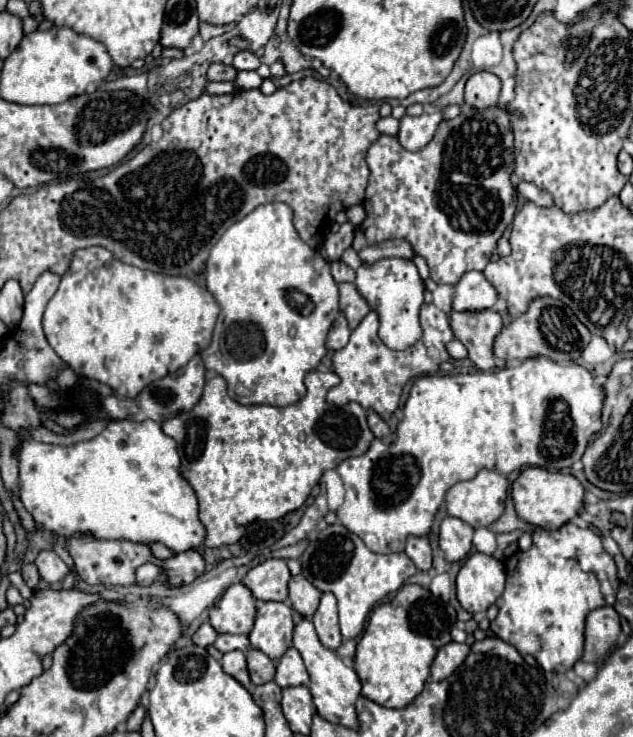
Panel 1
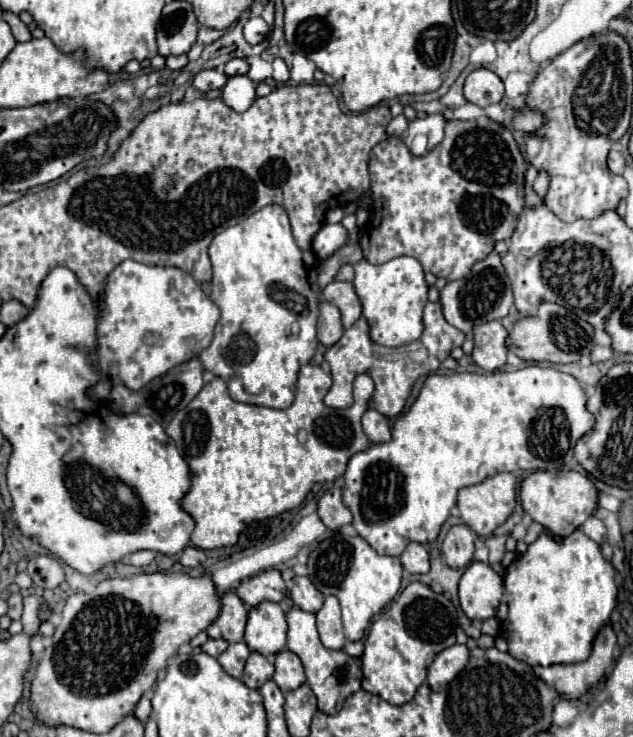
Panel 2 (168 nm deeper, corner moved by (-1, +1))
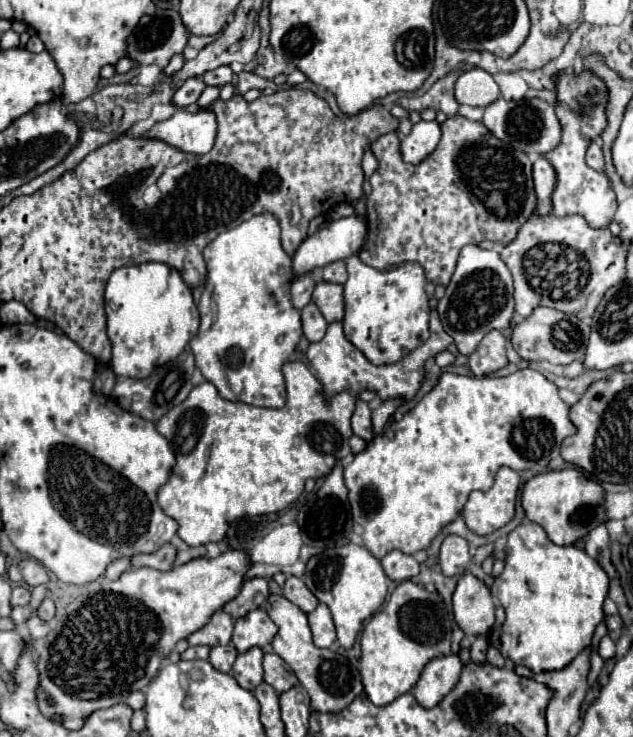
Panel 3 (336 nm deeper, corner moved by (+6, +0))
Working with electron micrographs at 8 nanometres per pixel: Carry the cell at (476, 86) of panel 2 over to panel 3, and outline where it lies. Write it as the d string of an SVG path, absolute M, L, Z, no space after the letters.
M483 69L465 71L455 83L455 99L461 105L487 107L491 101L497 101L499 87L495 79Z

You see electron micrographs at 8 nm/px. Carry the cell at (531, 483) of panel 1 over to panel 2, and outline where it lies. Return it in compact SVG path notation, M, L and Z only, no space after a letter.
M558 470L558 472L532 472L520 486L520 500L526 514L532 516L534 522L542 524L546 530L558 536L570 536L576 528L580 528L598 508L598 490L584 474L574 470Z

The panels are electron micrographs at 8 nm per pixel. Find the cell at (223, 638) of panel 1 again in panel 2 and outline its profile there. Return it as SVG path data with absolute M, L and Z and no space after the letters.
M208 640L206 644L202 644L200 650L216 658L216 656L220 656L226 648L228 648L228 642L226 642L226 640Z

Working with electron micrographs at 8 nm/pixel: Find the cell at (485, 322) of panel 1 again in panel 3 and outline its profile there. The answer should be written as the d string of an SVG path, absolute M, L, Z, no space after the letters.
M493 329L491 333L487 333L481 339L479 347L469 355L469 367L477 377L481 377L481 375L493 373L505 365L507 365L505 337L501 335L501 331Z

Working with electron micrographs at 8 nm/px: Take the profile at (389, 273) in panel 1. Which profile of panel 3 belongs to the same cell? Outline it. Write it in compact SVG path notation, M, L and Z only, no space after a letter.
M357 255L347 261L349 279L345 283L345 337L375 363L395 363L429 337L429 299L425 293L425 273L421 265L403 263L395 269L379 271L361 263Z

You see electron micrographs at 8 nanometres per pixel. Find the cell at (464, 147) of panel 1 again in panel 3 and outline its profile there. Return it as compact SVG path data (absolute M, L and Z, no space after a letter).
M449 117L441 125L441 131L443 137L437 149L419 165L411 165L401 159L401 141L397 133L385 133L371 143L371 151L379 167L369 177L371 193L367 197L367 237L359 251L359 259L375 269L391 269L403 261L419 263L425 269L427 281L433 281L435 285L447 285L451 281L461 247L471 243L479 245L485 239L507 245L515 239L519 227L531 217L537 203L531 179L531 161L525 153L503 145L503 141L499 141L483 123L469 121L465 117Z

